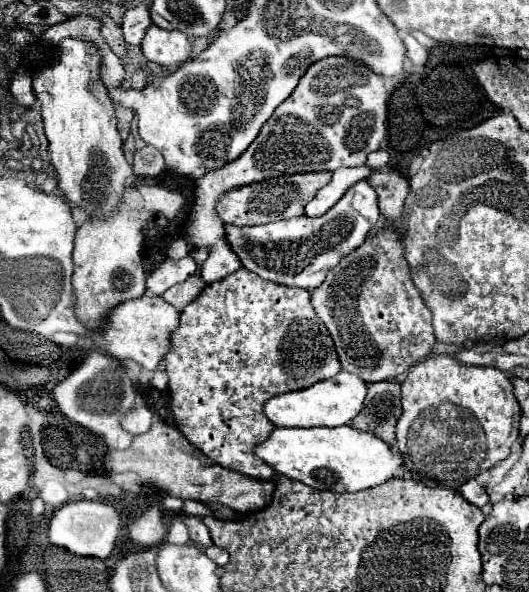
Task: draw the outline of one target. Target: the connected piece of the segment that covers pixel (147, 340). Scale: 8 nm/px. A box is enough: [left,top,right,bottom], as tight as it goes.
[91,295,179,371]

